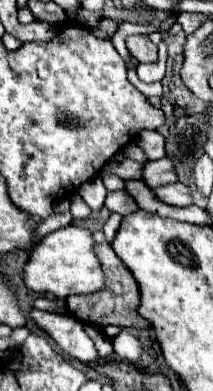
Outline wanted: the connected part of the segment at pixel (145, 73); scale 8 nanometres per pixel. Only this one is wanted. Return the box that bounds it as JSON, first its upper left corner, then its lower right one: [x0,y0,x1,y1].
[137,44,167,82]

